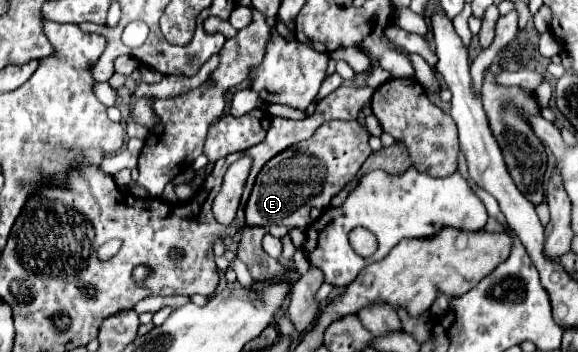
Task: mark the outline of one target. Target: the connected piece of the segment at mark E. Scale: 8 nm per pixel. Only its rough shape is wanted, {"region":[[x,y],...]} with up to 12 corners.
{"region":[[356,119],[274,155],[248,225],[308,227],[370,155]]}

